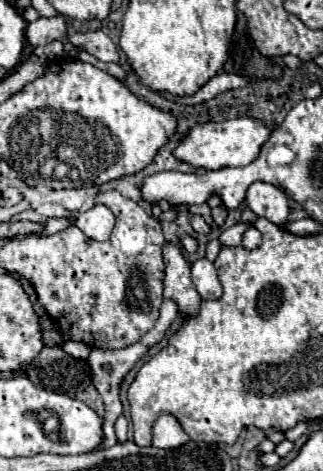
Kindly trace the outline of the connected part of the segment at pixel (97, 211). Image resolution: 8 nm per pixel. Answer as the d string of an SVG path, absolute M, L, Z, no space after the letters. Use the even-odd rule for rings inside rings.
M92 206L90 210L78 214L76 224L88 238L104 242L110 238L114 228L114 214L106 206Z

